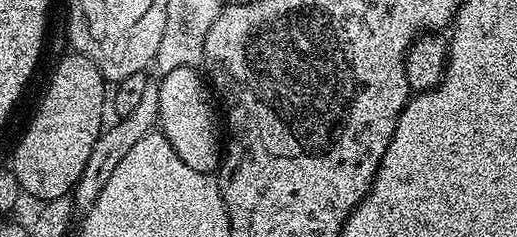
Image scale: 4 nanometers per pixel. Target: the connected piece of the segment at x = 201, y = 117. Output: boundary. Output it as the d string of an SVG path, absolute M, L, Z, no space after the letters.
M193 66L186 68L175 68L161 76L159 80L159 126L164 137L174 147L175 153L184 163L186 167L193 168L199 173L211 174L219 168L222 160L222 137L218 135L216 129L216 113L218 117L218 109L215 109L215 98L209 89L209 86L204 83L198 72Z

